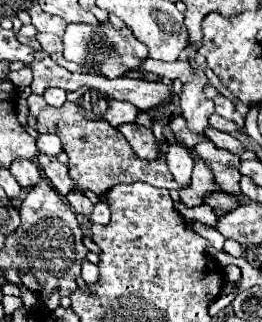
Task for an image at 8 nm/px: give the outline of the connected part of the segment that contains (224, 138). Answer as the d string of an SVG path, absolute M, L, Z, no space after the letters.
M208 127L208 129L204 131L204 135L208 137L208 141L212 141L212 143L214 143L216 147L220 147L220 149L226 149L226 151L236 153L236 155L242 155L242 153L244 153L242 143L240 143L234 135L230 135L230 133L224 133L224 131L218 131L218 129L214 129L214 127Z

